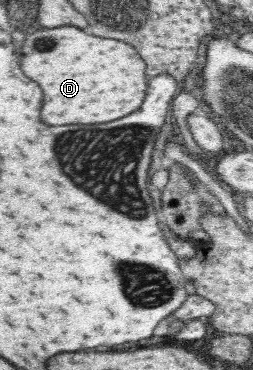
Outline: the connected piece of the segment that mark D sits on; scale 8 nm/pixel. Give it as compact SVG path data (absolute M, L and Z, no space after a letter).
M73 26L41 29L28 36L20 62L24 74L42 86L42 122L48 126L112 122L140 108L146 96L146 64L132 46L88 36Z

